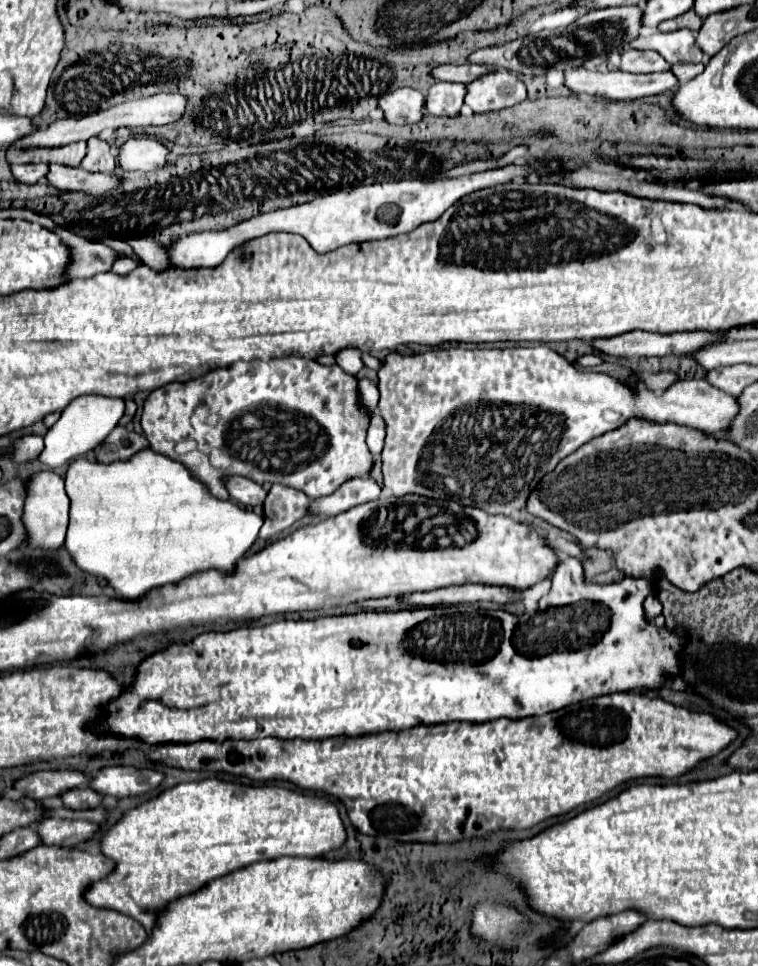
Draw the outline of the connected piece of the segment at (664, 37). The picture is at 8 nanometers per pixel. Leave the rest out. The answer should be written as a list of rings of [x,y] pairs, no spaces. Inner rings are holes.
[[[682,28],[676,32],[656,32],[652,36],[638,36],[630,42],[636,50],[654,50],[674,66],[678,62],[702,62],[704,52],[696,46],[696,32]]]

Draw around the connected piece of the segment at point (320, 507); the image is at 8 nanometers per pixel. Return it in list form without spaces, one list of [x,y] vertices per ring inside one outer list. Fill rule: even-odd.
[[[354,478],[346,484],[340,486],[340,490],[336,490],[334,494],[314,500],[310,506],[310,514],[314,516],[336,516],[342,514],[358,504],[376,500],[376,496],[380,494],[380,486],[370,480],[370,478]]]

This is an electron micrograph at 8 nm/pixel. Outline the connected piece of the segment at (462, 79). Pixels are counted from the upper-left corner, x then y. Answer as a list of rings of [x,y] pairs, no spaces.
[[[462,64],[462,66],[436,66],[432,68],[432,76],[436,80],[446,80],[446,82],[458,82],[458,84],[470,84],[476,78],[480,78],[482,74],[486,74],[488,70],[484,66],[478,64]]]

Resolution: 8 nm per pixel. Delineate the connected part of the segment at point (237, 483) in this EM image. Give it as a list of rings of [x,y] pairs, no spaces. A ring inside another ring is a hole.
[[[242,476],[228,478],[228,490],[230,490],[230,498],[244,506],[260,506],[268,494],[260,484]]]

